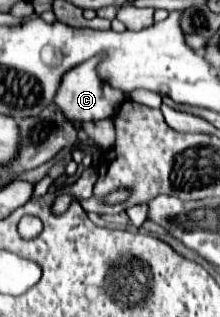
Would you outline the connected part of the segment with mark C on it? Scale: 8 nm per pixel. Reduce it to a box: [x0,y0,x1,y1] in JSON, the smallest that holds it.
[54,57,124,125]

